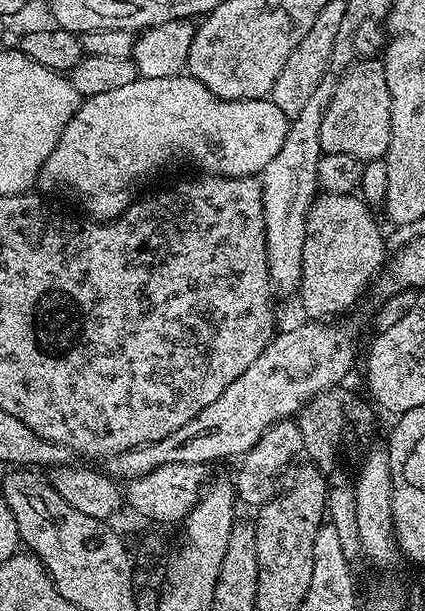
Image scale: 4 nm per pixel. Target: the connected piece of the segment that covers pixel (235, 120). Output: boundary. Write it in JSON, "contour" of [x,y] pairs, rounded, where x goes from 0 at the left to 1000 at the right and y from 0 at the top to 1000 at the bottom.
{"contour":[[[438,119],[358,129],[322,126],[304,139],[285,139],[285,146],[207,155],[188,167],[181,185],[172,185],[162,205],[153,205],[144,218],[139,236],[125,250],[115,250],[106,270],[96,270],[87,306],[101,316],[160,313],[176,319],[181,331],[198,332],[214,344],[207,345],[212,357],[259,362],[296,334],[318,331],[318,311],[344,293],[360,291],[374,273],[400,270],[402,254],[471,273],[466,278],[489,286],[607,288],[661,245],[678,200],[680,190],[661,185],[661,178],[652,178],[652,172],[628,159],[513,162],[492,152],[492,146],[482,146],[482,139],[473,139],[473,133],[452,129]]]}

